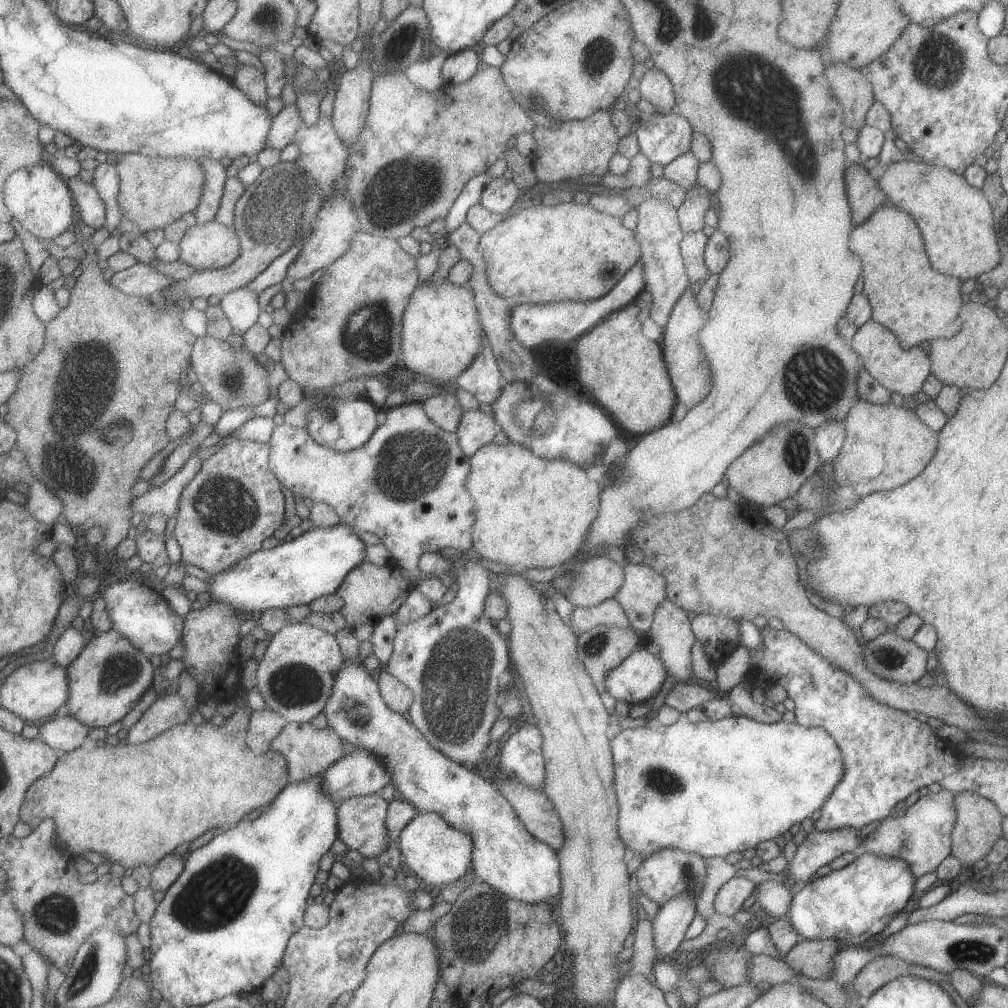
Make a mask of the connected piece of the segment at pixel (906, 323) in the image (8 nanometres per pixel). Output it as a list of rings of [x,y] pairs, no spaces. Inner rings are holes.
[[[890,202],[879,206],[866,222],[852,230],[849,247],[864,264],[863,293],[874,308],[871,319],[889,328],[905,349],[932,338],[949,339],[960,332],[962,282],[930,266],[920,230],[908,212]]]

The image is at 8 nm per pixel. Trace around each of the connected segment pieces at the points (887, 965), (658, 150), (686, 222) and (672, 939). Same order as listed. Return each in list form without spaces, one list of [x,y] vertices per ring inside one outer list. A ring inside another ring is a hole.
[[[887,956],[875,958],[866,964],[855,977],[851,988],[856,990],[864,1002],[881,986],[904,975],[922,977],[935,983],[946,980],[946,974],[930,967],[909,963],[895,956]]]
[[[675,109],[642,114],[634,130],[640,151],[652,164],[664,166],[677,156],[687,153],[694,136],[693,126]]]
[[[698,182],[687,190],[683,203],[677,208],[681,229],[684,233],[702,231],[706,226],[704,216],[712,208],[711,192]]]
[[[683,892],[667,900],[651,920],[657,961],[672,960],[676,949],[685,939],[686,931],[697,913],[697,898]]]

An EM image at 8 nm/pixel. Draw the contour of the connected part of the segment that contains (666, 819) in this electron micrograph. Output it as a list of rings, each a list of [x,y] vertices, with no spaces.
[[[737,712],[726,718],[699,723],[689,721],[685,714],[672,725],[653,724],[637,729],[623,729],[612,739],[612,752],[615,753],[616,796],[620,803],[620,836],[624,836],[624,844],[630,851],[649,857],[662,849],[678,849],[703,857],[725,857],[732,852],[742,852],[748,848],[756,848],[761,842],[771,841],[778,836],[788,837],[794,824],[800,824],[811,817],[815,810],[820,810],[828,797],[834,792],[844,776],[844,759],[832,736],[820,727],[805,727],[798,723],[778,721],[777,723],[761,723]]]

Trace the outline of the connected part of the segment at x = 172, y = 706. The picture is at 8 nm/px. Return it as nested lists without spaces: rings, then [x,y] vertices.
[[[179,693],[160,695],[153,705],[130,728],[130,744],[139,745],[161,735],[177,724],[188,723],[192,712]]]

